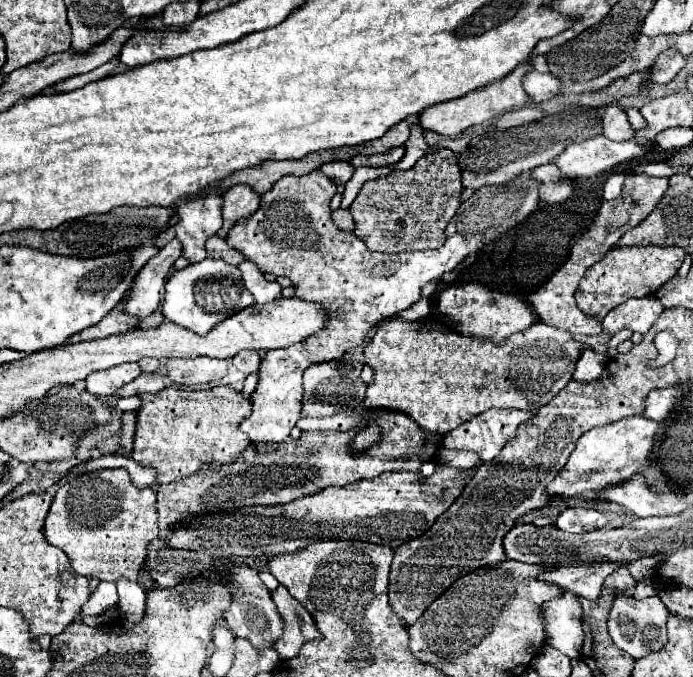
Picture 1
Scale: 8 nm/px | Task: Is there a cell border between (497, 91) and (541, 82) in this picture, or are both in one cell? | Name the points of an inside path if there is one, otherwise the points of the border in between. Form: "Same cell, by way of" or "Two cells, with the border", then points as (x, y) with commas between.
Two cells, with the border (531, 70), (522, 78), (523, 89), (525, 89), (525, 91), (530, 95), (531, 103)

